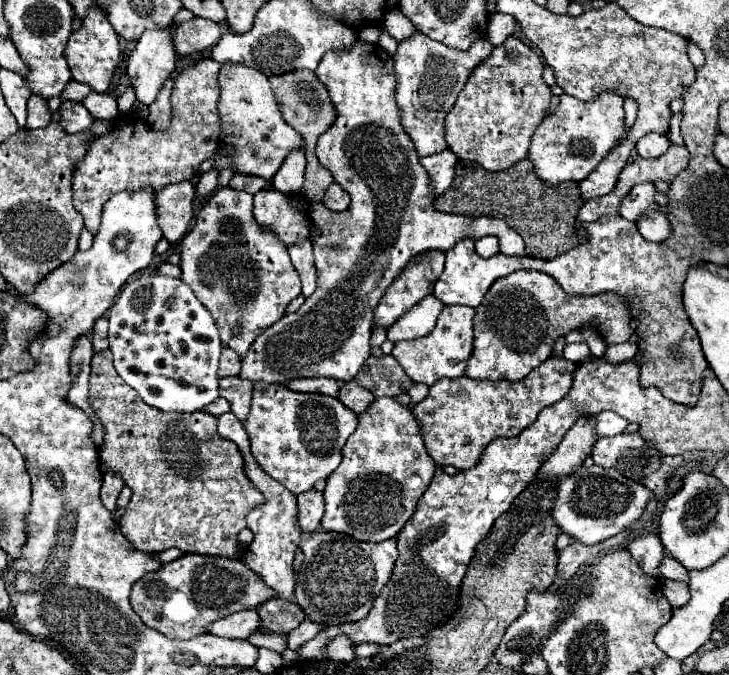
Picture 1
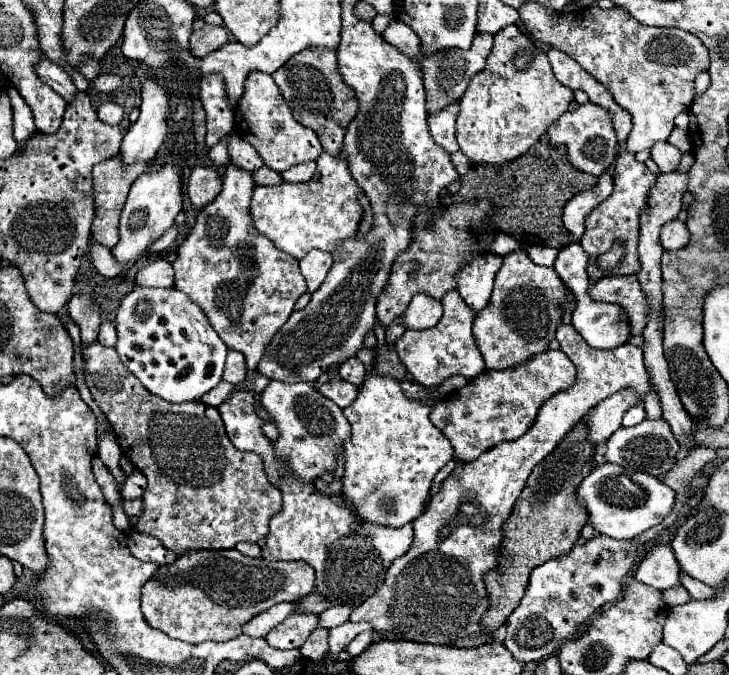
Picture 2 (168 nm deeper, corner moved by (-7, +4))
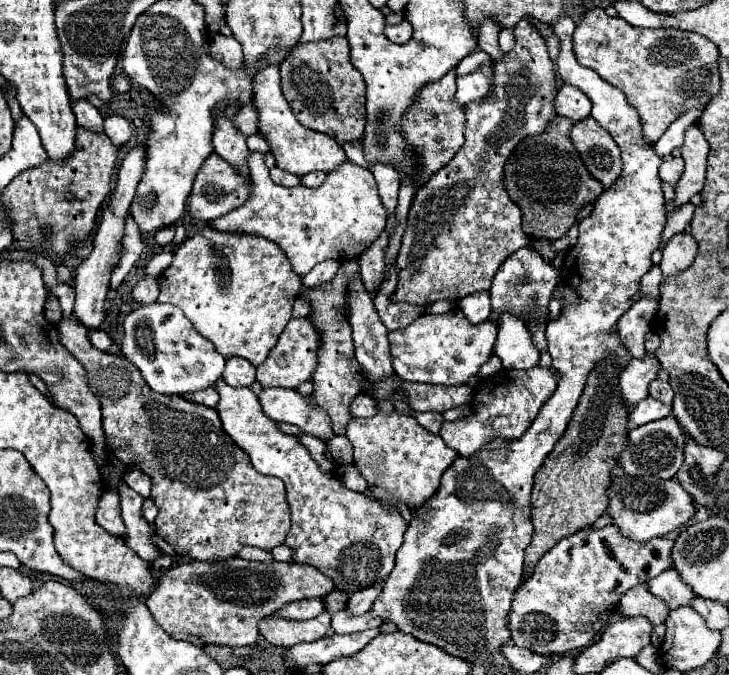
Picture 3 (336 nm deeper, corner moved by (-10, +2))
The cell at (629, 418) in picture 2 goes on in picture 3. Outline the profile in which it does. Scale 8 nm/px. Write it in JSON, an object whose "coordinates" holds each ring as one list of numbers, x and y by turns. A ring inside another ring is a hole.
{"coordinates":[[648,396,628,414,628,428,636,428,636,426,648,424,648,422,666,418,670,414,670,410,672,410,670,406,666,406,666,404]]}

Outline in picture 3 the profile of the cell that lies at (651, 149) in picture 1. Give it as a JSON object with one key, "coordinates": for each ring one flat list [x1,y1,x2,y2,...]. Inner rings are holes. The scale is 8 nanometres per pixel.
{"coordinates":[[666,156,666,158,662,158,662,164,660,164,660,178,664,182,676,184,680,174,682,174,682,170,684,170,682,156]]}

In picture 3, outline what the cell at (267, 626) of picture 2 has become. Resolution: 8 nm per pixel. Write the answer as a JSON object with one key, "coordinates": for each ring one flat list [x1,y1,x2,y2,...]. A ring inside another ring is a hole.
{"coordinates":[[320,598,314,600,302,600,302,602,290,602,282,606,276,616,286,618,286,620,308,620,324,612,324,602]]}

